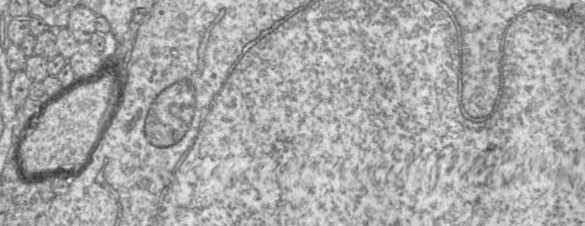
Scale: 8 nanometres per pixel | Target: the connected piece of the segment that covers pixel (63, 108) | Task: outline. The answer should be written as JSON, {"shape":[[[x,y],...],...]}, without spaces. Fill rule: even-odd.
{"shape":[[[110,77],[83,85],[50,105],[37,128],[21,147],[23,165],[30,176],[37,178],[66,167],[84,167],[97,147],[102,129],[114,104]]]}

